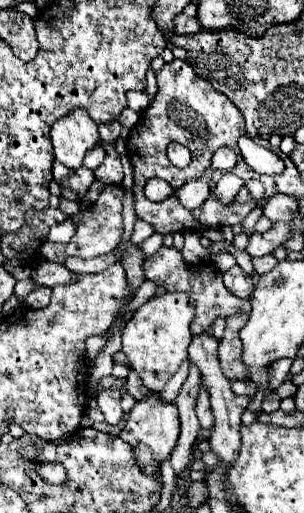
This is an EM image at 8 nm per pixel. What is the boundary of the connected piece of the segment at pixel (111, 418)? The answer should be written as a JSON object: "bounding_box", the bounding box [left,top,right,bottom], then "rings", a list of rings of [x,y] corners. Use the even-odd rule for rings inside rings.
{"bounding_box":[98,391,124,425],"rings":[[[102,391],[98,395],[98,407],[104,415],[104,421],[110,425],[118,425],[124,411],[120,409],[120,391]]]}

